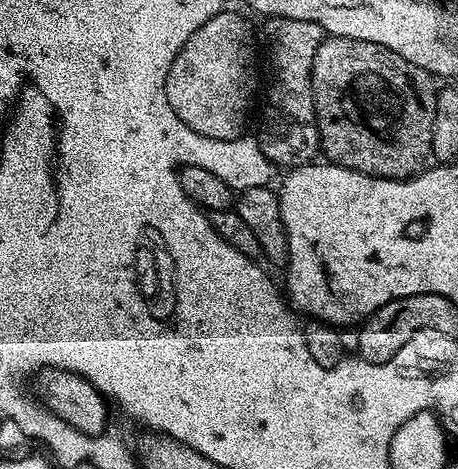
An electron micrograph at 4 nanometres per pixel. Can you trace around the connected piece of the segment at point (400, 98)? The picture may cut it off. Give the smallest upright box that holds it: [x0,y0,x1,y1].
[312,34,436,180]

